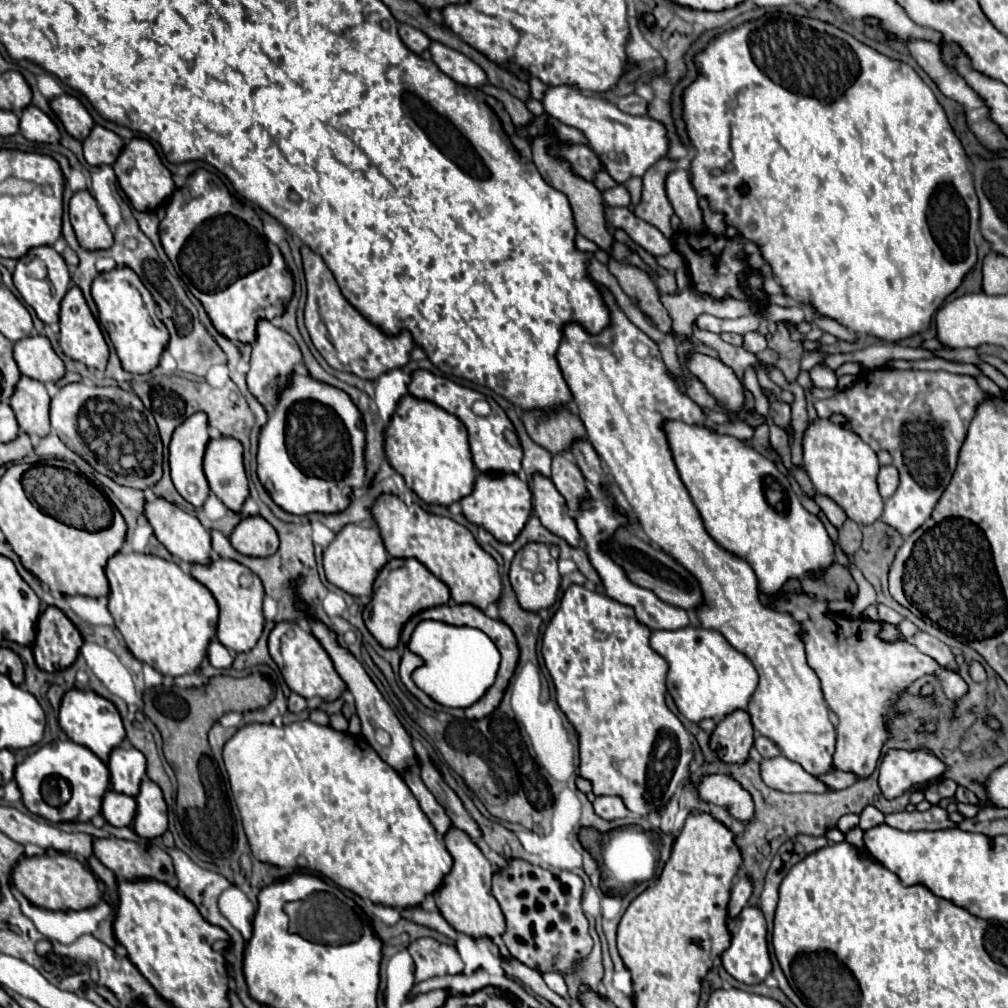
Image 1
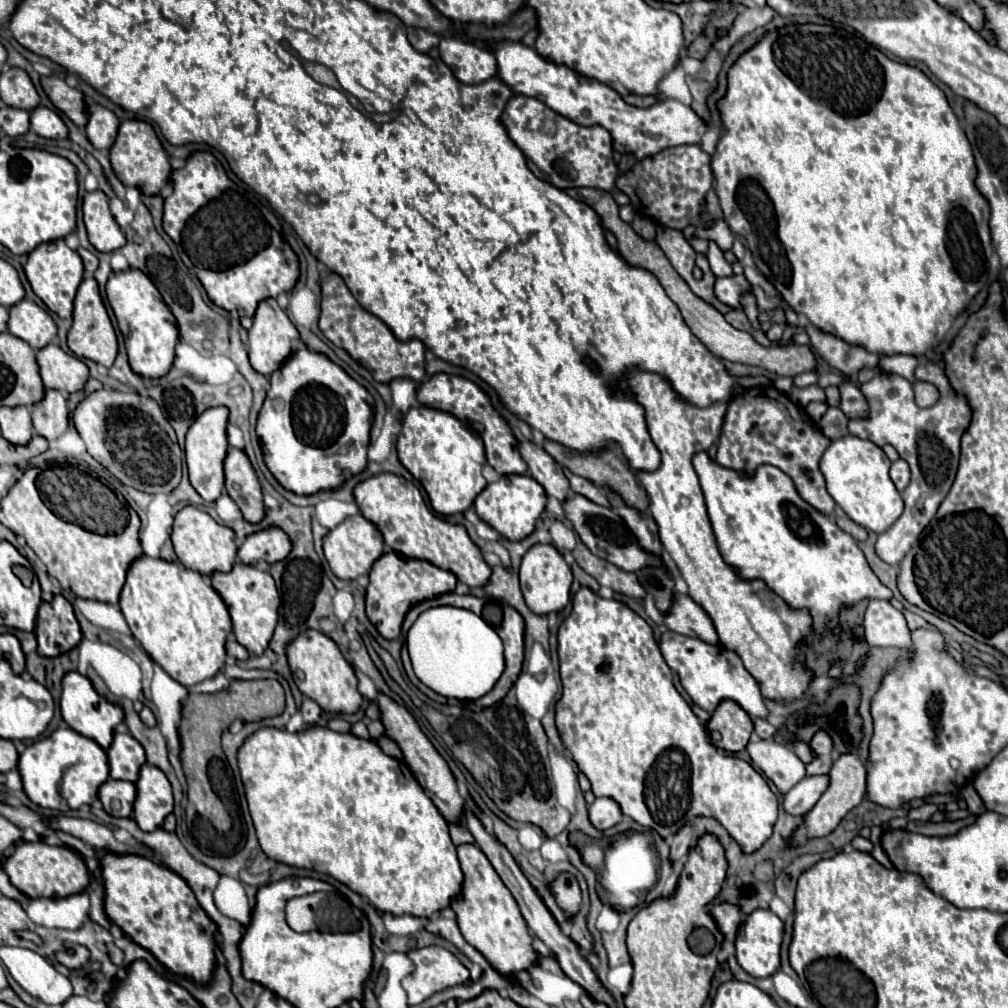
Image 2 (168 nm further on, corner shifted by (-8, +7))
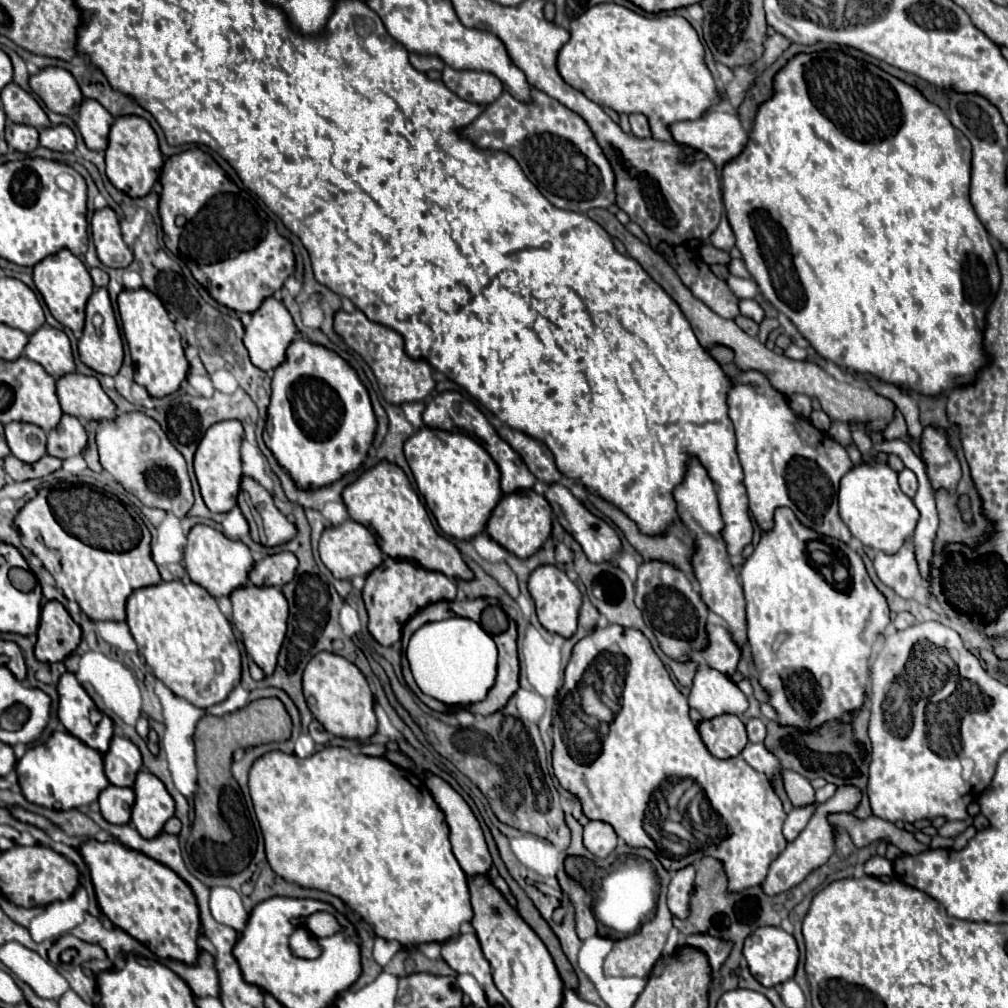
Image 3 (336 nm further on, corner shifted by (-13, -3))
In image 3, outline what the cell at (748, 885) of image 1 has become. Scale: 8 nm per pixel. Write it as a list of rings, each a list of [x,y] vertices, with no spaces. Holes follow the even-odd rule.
[[[694,933],[694,935],[688,935],[684,939],[686,945],[692,945],[692,947],[702,947],[708,957],[710,957],[710,965],[712,965],[712,973],[718,973],[722,963],[728,959],[730,951],[732,951],[732,941],[726,941],[726,939],[720,939],[720,937],[714,937],[714,935],[708,935],[708,933]]]

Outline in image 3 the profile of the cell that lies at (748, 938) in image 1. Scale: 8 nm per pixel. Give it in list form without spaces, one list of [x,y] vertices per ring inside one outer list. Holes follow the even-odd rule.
[[[758,927],[744,941],[748,969],[758,983],[774,987],[794,977],[798,965],[796,939],[780,927]]]

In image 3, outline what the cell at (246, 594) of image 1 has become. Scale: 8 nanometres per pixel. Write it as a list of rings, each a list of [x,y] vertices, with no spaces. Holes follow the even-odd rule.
[[[250,583],[234,589],[230,601],[232,601],[232,623],[236,625],[244,641],[246,653],[266,675],[270,675],[276,667],[276,657],[286,635],[286,619],[288,619],[286,597],[278,587],[256,587]]]

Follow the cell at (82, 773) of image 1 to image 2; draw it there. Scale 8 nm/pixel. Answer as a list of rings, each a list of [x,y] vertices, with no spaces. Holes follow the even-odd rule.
[[[59,727],[49,737],[29,745],[19,755],[17,769],[21,773],[27,797],[37,805],[55,811],[69,811],[79,809],[81,805],[91,805],[97,799],[99,787],[109,779],[105,751],[93,739],[83,737],[69,727]]]

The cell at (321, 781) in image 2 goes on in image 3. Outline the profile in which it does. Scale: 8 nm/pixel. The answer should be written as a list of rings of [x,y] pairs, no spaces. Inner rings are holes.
[[[324,747],[322,751],[316,751],[314,755],[310,755],[306,759],[300,759],[298,755],[290,755],[284,751],[264,753],[250,767],[248,787],[250,787],[250,797],[254,803],[256,819],[260,823],[262,835],[264,835],[266,857],[268,857],[268,863],[274,869],[274,873],[296,885],[328,891],[328,893],[340,897],[348,907],[356,909],[364,917],[364,921],[374,925],[374,931],[378,937],[396,939],[402,945],[414,945],[414,943],[422,943],[422,941],[442,943],[442,939],[450,939],[450,935],[458,935],[460,925],[464,921],[472,919],[472,905],[470,905],[466,873],[462,871],[458,859],[452,853],[452,845],[448,839],[448,827],[444,825],[444,815],[438,809],[438,805],[434,803],[428,787],[424,785],[424,781],[418,775],[404,771],[402,767],[390,763],[384,757],[368,757],[362,753],[354,755],[346,747]]]

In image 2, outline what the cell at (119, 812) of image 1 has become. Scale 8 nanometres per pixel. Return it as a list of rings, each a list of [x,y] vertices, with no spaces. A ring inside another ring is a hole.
[[[107,779],[99,787],[99,799],[103,803],[103,809],[113,817],[131,817],[135,795],[137,789],[131,781]]]

